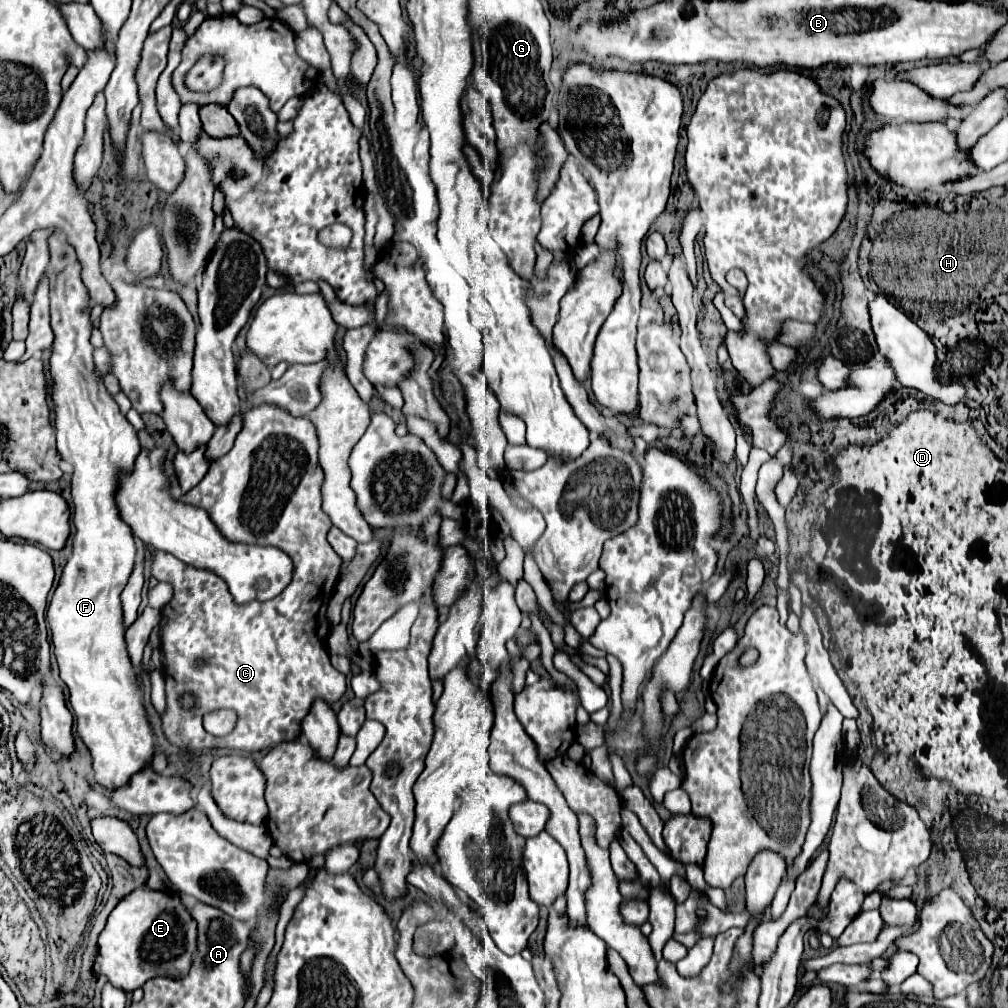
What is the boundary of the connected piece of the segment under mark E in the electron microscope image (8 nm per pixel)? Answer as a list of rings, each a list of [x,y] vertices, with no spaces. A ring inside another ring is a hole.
[[[141,886],[127,894],[109,914],[107,926],[99,934],[95,964],[99,972],[123,992],[141,988],[147,980],[167,974],[181,978],[187,974],[191,956],[197,950],[197,922],[177,896]]]

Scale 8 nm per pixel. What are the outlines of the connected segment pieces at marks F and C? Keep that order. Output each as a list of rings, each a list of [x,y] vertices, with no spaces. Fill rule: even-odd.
[[[61,232],[49,238],[51,262],[49,262],[49,284],[51,284],[51,328],[55,332],[53,354],[51,354],[51,400],[55,404],[55,426],[57,426],[57,450],[63,460],[73,466],[73,550],[63,568],[61,580],[53,592],[47,608],[47,622],[51,628],[51,640],[55,648],[55,658],[61,670],[61,680],[69,686],[71,706],[77,714],[77,732],[91,750],[95,782],[114,790],[129,782],[131,774],[139,772],[147,762],[151,762],[155,752],[155,736],[151,732],[147,712],[141,704],[141,688],[135,682],[135,668],[129,662],[125,650],[125,626],[121,612],[121,592],[133,572],[135,562],[135,542],[131,528],[121,520],[119,508],[115,504],[115,492],[123,474],[133,470],[133,462],[141,452],[137,432],[129,426],[127,418],[119,412],[117,404],[105,390],[103,382],[95,374],[93,346],[89,344],[91,322],[87,306],[93,304],[83,280],[81,266],[73,252],[73,246],[65,242]]]
[[[257,406],[243,416],[243,430],[239,432],[235,446],[229,454],[217,458],[205,478],[177,500],[193,504],[209,512],[209,518],[231,542],[253,544],[253,546],[275,546],[289,554],[293,560],[293,578],[289,586],[269,602],[237,604],[225,586],[225,580],[211,570],[197,570],[169,552],[151,550],[151,574],[161,582],[171,582],[175,594],[169,604],[163,606],[161,614],[167,620],[161,634],[161,650],[165,654],[163,678],[167,710],[161,714],[165,738],[181,748],[203,752],[209,748],[257,752],[281,744],[283,740],[297,740],[301,734],[301,722],[309,714],[315,700],[335,704],[347,688],[347,678],[331,666],[327,652],[329,618],[327,606],[339,580],[341,556],[327,542],[327,534],[333,526],[331,518],[321,510],[321,484],[323,470],[317,460],[317,434],[307,418],[295,418],[277,406]],[[181,692],[193,692],[199,700],[197,710],[187,712],[179,706],[177,698]],[[215,710],[233,710],[237,714],[235,728],[225,736],[213,736],[203,728],[203,716]]]

